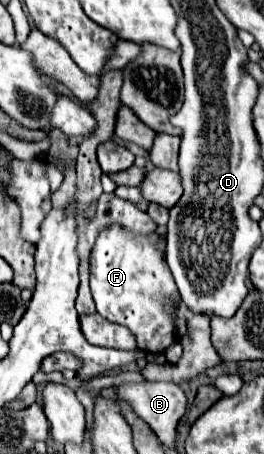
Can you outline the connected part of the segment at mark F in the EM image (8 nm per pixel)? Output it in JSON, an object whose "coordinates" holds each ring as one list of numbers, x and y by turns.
{"coordinates":[[111,225,101,231,93,251,91,251,91,291,97,313,101,313,111,323,125,325,137,339,137,347,149,353,163,353,175,339,175,325,171,319,171,307,177,299,177,287,171,277,171,271,165,263,165,257,155,249,155,241,161,239,157,233,149,237,131,235,119,225]]}

